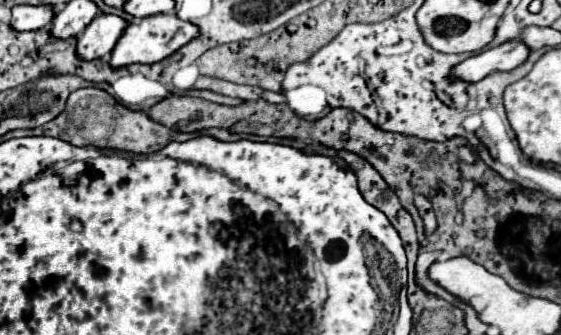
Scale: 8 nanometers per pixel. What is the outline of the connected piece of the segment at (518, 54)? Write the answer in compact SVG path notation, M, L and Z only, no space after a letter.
M509 40L497 48L483 50L481 54L475 54L475 56L467 58L465 62L457 64L451 70L451 76L459 78L459 80L467 80L467 82L477 82L491 72L513 70L513 68L521 66L527 60L529 52L531 50L525 50L525 46L521 46L521 42Z

